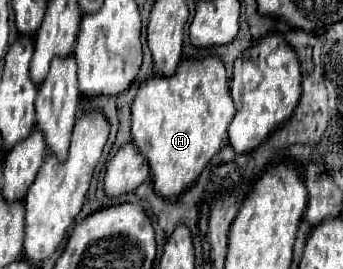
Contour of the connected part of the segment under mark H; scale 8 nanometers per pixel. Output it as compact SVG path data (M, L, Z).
M208 57L204 61L184 59L172 77L152 77L140 85L132 103L132 143L142 155L148 157L152 183L160 197L176 199L200 177L206 163L216 155L216 151L220 151L228 123L234 119L234 109L236 105L230 97L226 69L218 57Z

